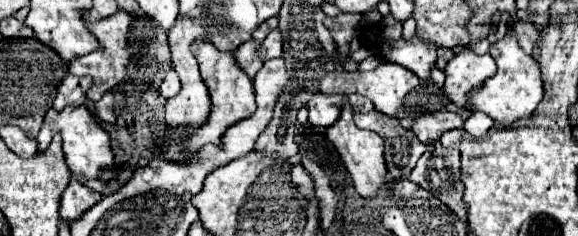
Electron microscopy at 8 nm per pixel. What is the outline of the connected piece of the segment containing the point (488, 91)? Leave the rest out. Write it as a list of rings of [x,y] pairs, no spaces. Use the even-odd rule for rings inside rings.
[[[512,28],[498,42],[490,44],[490,56],[496,60],[498,72],[492,78],[488,78],[478,90],[470,92],[470,110],[484,112],[492,120],[504,126],[510,126],[512,122],[520,118],[528,118],[540,104],[542,94],[544,94],[542,80],[540,80],[540,66],[530,54],[526,54],[518,46]]]

